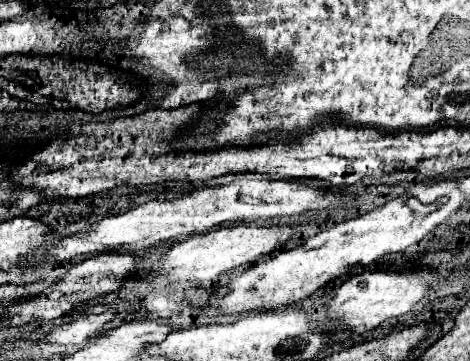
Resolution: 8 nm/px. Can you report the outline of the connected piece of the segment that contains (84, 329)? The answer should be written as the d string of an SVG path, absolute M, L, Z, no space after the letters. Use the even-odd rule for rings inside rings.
M98 303L89 307L86 315L83 319L78 318L54 327L42 337L42 343L84 345L102 331L106 323L116 315L116 309L110 305Z

